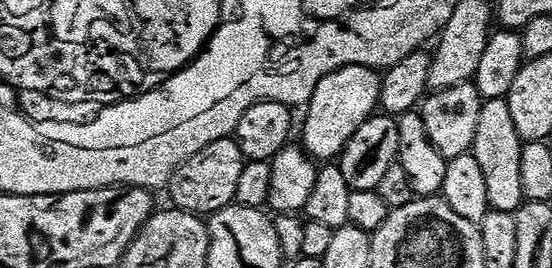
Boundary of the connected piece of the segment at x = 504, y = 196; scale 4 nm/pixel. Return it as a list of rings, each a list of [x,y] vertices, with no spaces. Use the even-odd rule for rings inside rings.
[[[505,98],[483,101],[472,153],[484,172],[484,181],[488,183],[491,210],[514,215],[526,201],[524,187],[520,184],[520,152],[523,145],[521,136],[516,132],[516,124],[512,120],[512,108],[508,108]]]

